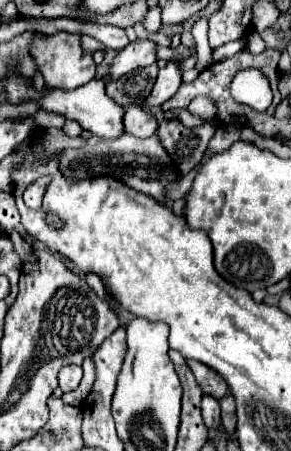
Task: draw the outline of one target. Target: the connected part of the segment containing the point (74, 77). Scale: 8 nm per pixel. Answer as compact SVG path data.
M51 35L47 39L35 39L33 49L31 49L31 55L37 61L37 69L43 73L47 87L71 91L71 89L77 89L77 87L85 85L87 81L91 81L95 77L95 63L91 61L91 55L81 49L79 35L77 35L77 41L69 41L69 43L55 41L53 37L55 35Z

